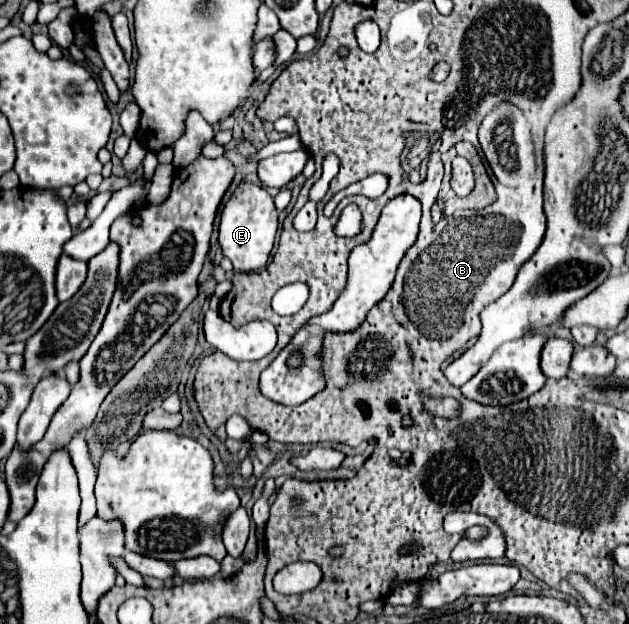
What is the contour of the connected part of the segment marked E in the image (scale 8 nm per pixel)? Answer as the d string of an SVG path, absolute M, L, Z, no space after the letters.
M245 180L239 182L233 196L223 206L219 222L219 246L223 250L223 256L231 260L237 272L255 272L267 264L279 226L277 216L279 214L273 204L273 198L265 188Z

